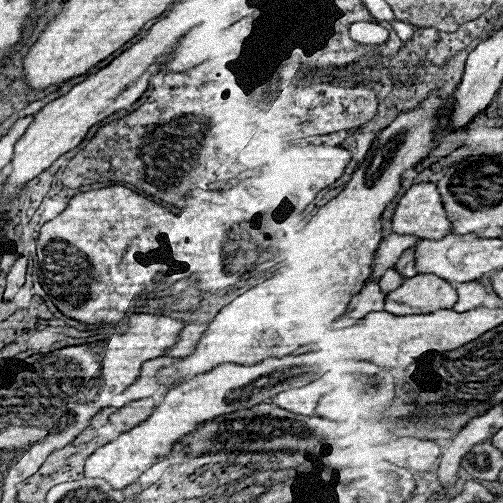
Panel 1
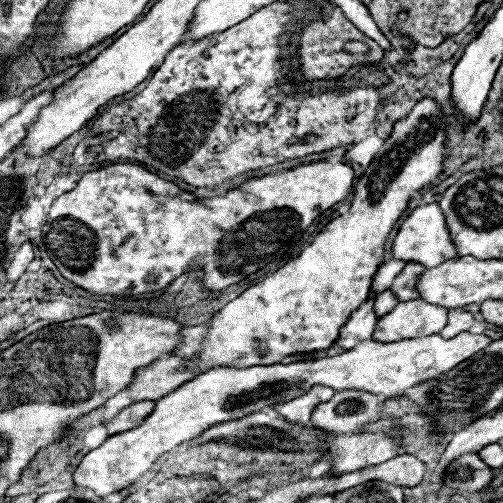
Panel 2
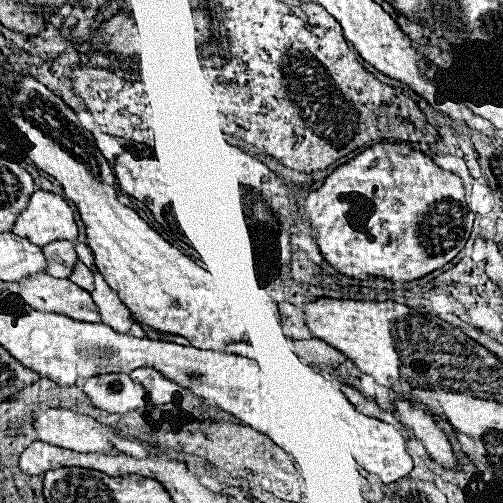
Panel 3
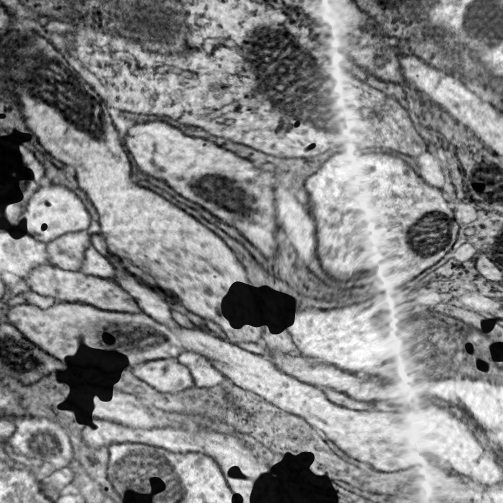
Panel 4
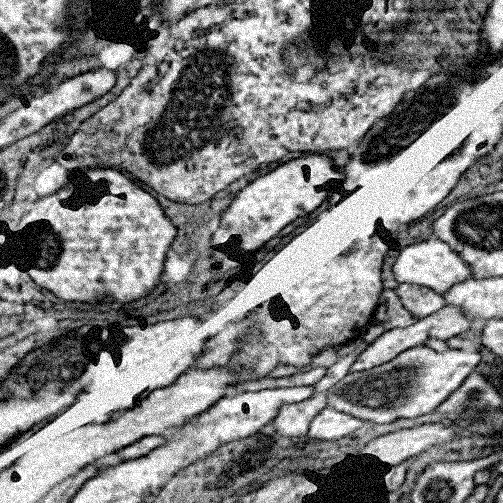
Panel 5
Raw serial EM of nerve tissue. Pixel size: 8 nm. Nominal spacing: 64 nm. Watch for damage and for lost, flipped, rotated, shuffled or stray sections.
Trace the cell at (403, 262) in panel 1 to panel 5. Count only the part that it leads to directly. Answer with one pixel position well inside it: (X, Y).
(420, 301)

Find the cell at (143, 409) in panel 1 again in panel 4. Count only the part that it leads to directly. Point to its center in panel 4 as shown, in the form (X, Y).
(339, 399)

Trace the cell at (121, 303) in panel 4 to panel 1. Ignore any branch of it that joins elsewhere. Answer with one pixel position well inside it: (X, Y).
(422, 295)

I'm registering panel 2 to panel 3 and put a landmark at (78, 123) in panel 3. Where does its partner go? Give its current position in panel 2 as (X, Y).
(393, 133)

